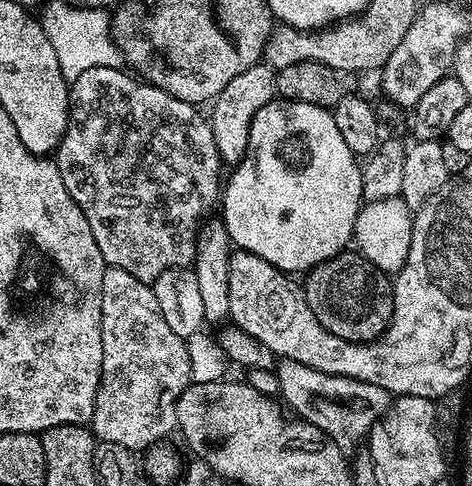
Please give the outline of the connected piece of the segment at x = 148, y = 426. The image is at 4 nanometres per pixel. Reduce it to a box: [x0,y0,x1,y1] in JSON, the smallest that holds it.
[91,267,191,451]

